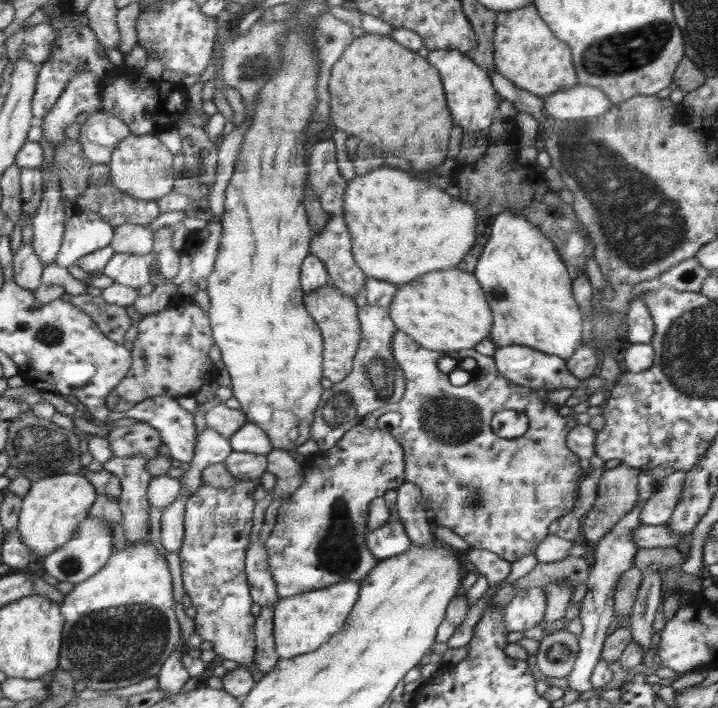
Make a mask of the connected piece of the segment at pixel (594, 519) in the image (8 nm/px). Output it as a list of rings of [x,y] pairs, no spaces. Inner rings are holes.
[[[620,464],[602,474],[598,484],[596,500],[590,511],[584,516],[580,526],[581,541],[584,543],[599,542],[636,506],[638,503],[638,488],[636,486],[638,486],[638,474],[640,472],[639,468]]]

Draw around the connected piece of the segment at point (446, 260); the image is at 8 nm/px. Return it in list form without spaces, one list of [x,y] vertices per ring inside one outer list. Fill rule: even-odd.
[[[378,168],[347,182],[344,191],[344,220],[351,236],[351,252],[356,265],[367,277],[384,280],[398,286],[411,283],[432,271],[456,266],[470,251],[478,236],[478,214],[466,201],[428,186],[428,182],[414,180],[396,168]]]

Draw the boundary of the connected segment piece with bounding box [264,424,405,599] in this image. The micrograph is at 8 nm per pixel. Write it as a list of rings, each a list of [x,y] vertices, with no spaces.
[[[360,424],[344,433],[330,450],[314,456],[314,460],[308,462],[302,485],[282,500],[272,533],[264,544],[279,599],[326,588],[343,580],[361,581],[378,566],[380,559],[367,544],[371,503],[387,490],[397,489],[404,484],[403,454],[402,446],[388,429]]]

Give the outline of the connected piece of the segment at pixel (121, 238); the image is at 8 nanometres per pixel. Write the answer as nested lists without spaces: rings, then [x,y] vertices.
[[[125,224],[116,228],[116,238],[112,247],[116,253],[146,255],[153,253],[156,244],[156,231],[142,224]]]

